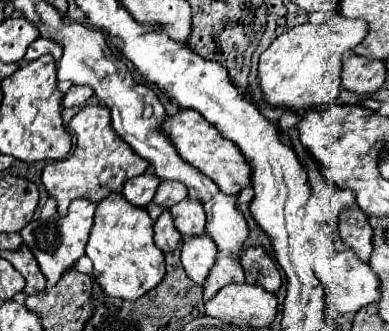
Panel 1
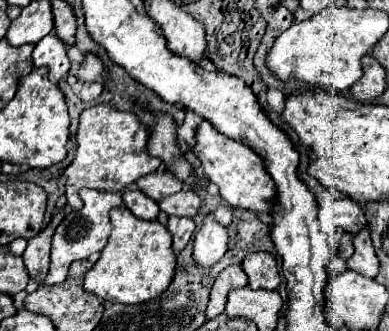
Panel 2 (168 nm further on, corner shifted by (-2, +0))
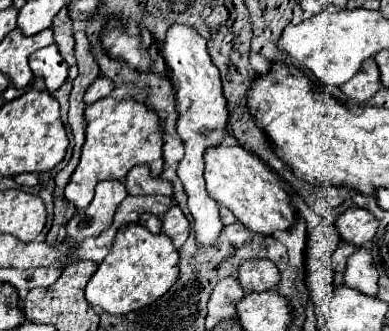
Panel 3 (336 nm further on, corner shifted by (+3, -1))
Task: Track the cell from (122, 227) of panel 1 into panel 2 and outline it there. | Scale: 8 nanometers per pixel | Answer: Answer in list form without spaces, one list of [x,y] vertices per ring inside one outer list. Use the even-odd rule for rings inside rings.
[[[138,188],[124,190],[122,200],[138,218],[124,204],[110,210],[110,236],[100,252],[98,262],[92,270],[88,270],[84,278],[84,288],[108,302],[140,304],[158,298],[168,288],[174,276],[176,256],[172,252],[172,242],[166,226],[156,220],[160,210],[158,204]]]

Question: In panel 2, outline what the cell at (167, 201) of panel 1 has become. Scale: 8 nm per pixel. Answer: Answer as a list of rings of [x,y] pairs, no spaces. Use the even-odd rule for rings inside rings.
[[[164,172],[148,174],[148,176],[140,178],[136,184],[146,196],[150,196],[156,202],[184,190],[184,184],[178,178],[172,178],[172,174],[164,174]]]

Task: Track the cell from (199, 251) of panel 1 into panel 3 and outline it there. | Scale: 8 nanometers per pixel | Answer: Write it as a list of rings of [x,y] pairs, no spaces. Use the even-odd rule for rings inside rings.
[[[175,25],[167,31],[163,55],[167,59],[167,65],[171,67],[173,75],[179,81],[177,89],[177,133],[183,139],[185,155],[177,163],[177,175],[185,185],[185,193],[189,197],[189,211],[195,221],[195,233],[197,241],[203,245],[215,243],[219,237],[223,223],[219,219],[219,203],[209,197],[205,189],[205,179],[203,179],[203,155],[209,147],[221,145],[225,139],[227,131],[227,107],[225,107],[225,97],[223,97],[223,87],[219,79],[217,67],[211,63],[211,57],[207,53],[207,41],[195,33],[195,29],[185,27],[185,25]]]

